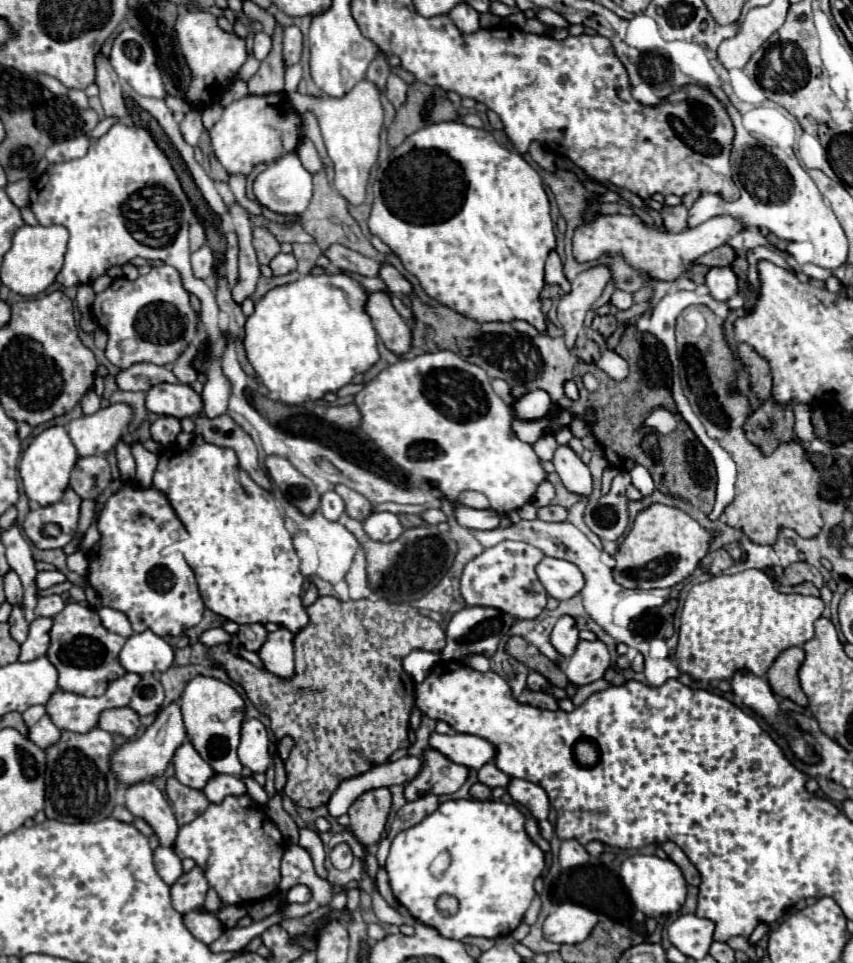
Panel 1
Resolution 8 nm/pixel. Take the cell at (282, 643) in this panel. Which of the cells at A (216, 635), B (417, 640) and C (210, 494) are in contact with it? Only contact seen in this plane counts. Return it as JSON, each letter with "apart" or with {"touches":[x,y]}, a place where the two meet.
{"A":"apart","B":{"touches":[293,665]},"C":{"touches":[287,629]}}

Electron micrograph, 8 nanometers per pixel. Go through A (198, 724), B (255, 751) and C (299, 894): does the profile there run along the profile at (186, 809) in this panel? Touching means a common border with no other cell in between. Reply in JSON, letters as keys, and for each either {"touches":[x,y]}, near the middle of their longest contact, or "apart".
{"A":"apart","B":"apart","C":"apart"}

